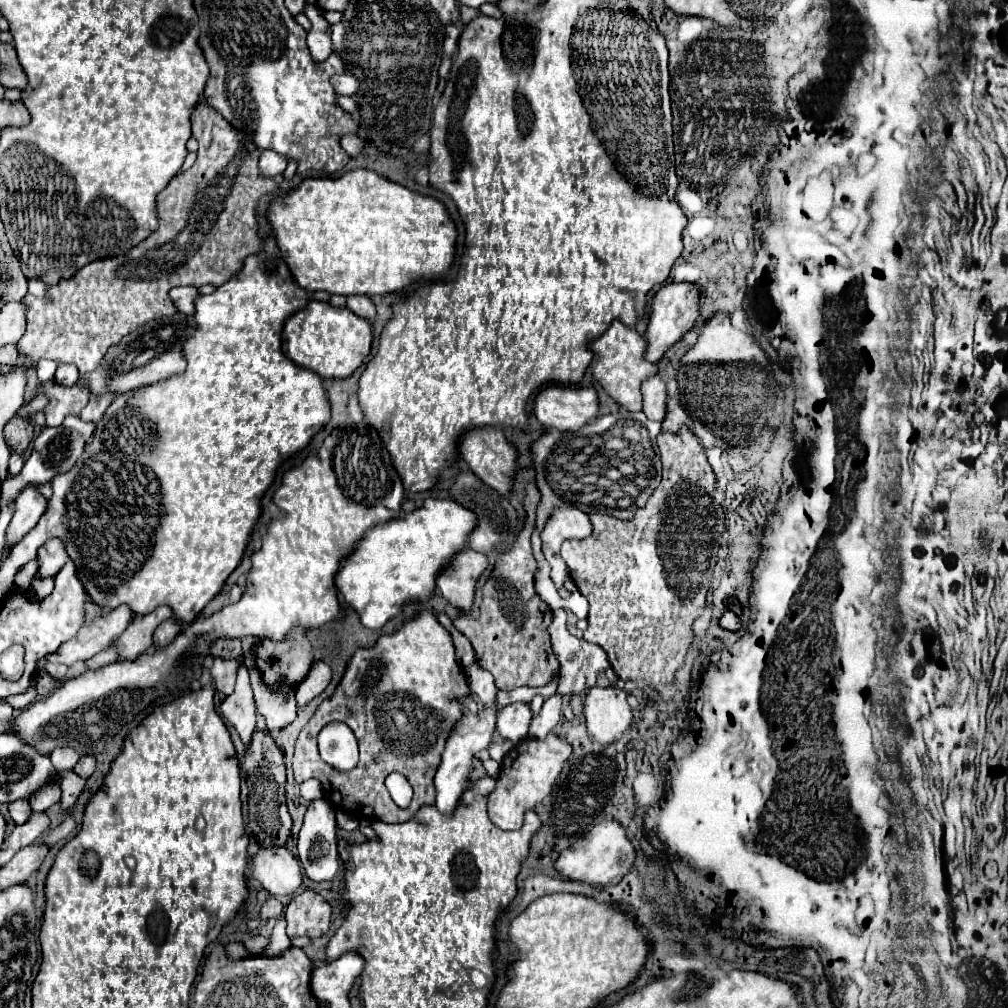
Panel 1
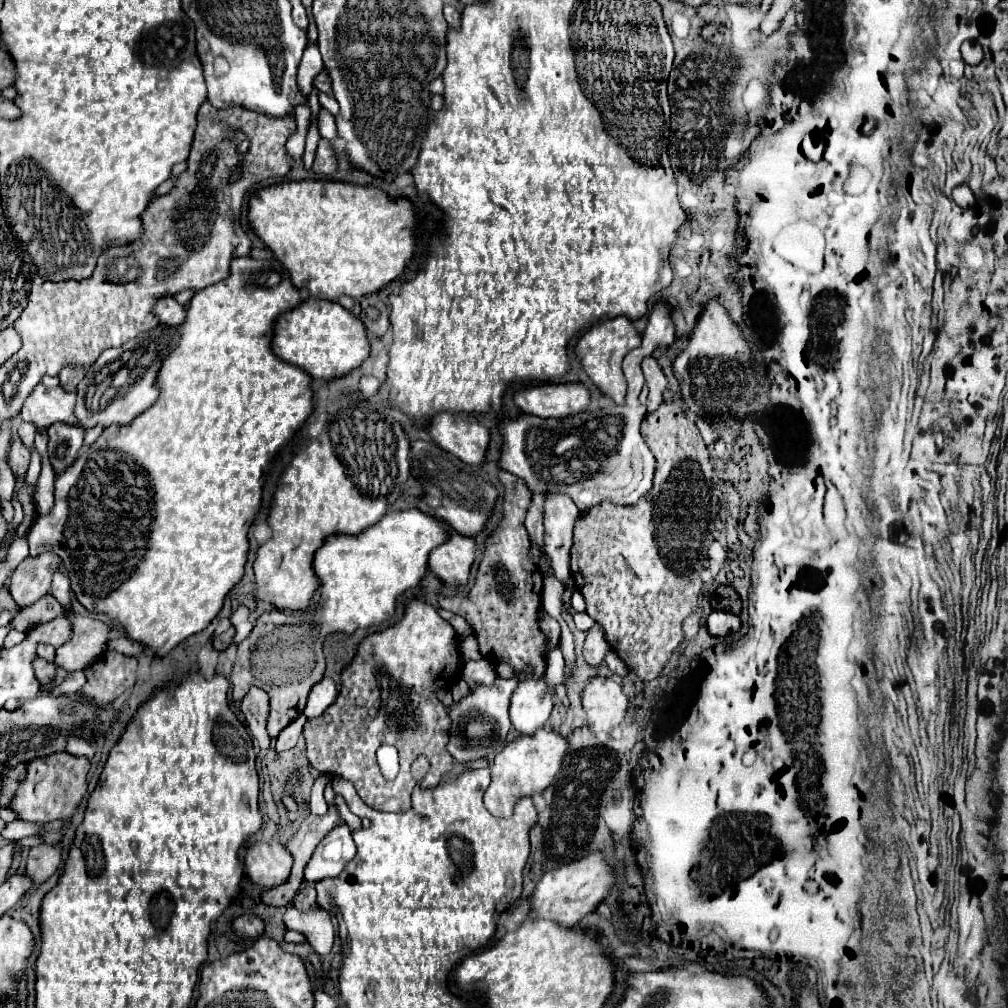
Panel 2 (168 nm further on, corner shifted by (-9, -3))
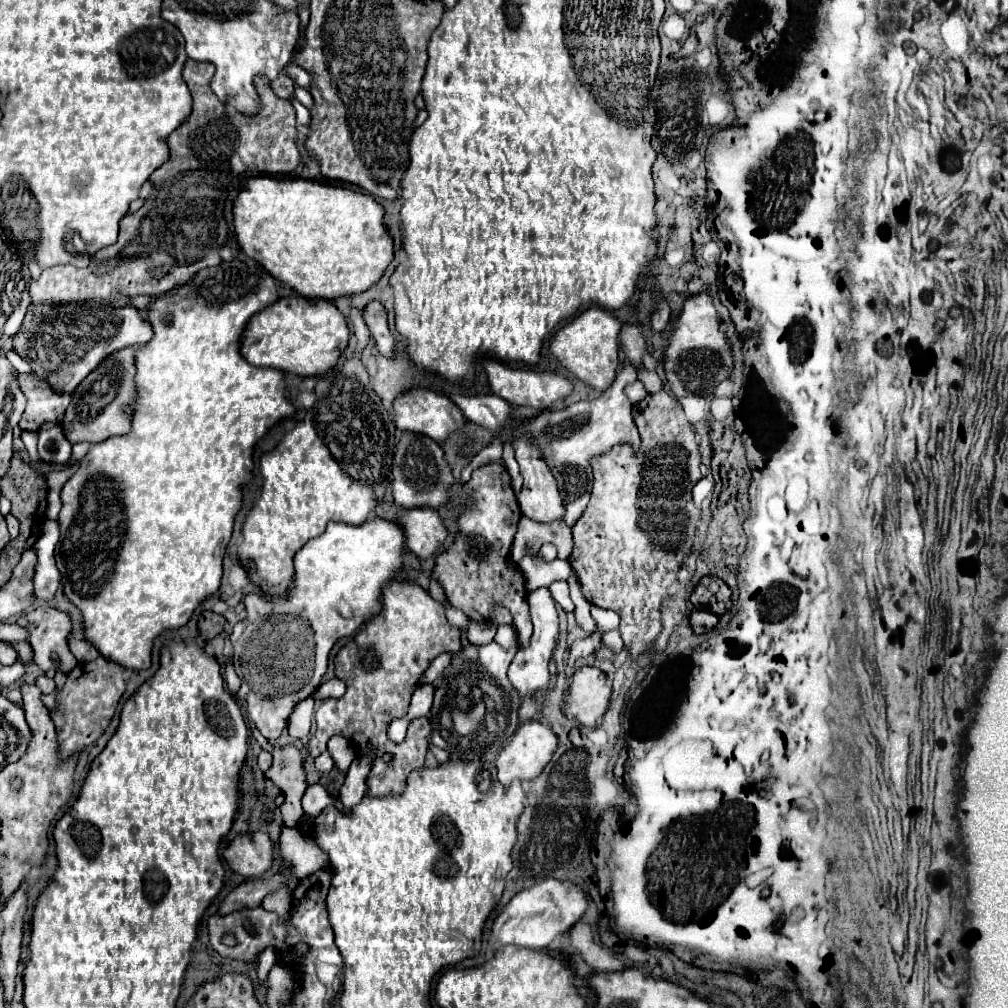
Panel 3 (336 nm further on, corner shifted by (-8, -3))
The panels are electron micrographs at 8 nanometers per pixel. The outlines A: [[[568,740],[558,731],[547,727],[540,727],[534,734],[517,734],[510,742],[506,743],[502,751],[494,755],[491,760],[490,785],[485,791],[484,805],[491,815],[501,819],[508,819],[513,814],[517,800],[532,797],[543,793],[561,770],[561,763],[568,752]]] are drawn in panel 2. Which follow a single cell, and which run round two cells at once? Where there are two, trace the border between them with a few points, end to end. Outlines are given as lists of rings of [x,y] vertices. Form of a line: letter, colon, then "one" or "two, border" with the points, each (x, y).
A: one

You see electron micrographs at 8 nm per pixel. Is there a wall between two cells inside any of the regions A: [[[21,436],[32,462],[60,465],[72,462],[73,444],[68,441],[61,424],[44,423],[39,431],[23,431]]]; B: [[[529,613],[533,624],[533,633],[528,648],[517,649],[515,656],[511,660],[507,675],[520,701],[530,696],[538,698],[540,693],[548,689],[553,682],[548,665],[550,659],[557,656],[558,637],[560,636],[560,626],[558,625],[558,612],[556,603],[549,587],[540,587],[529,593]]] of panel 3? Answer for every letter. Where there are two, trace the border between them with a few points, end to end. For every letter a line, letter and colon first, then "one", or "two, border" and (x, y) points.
A: two, border (38, 431), (37, 452), (43, 461)
B: one

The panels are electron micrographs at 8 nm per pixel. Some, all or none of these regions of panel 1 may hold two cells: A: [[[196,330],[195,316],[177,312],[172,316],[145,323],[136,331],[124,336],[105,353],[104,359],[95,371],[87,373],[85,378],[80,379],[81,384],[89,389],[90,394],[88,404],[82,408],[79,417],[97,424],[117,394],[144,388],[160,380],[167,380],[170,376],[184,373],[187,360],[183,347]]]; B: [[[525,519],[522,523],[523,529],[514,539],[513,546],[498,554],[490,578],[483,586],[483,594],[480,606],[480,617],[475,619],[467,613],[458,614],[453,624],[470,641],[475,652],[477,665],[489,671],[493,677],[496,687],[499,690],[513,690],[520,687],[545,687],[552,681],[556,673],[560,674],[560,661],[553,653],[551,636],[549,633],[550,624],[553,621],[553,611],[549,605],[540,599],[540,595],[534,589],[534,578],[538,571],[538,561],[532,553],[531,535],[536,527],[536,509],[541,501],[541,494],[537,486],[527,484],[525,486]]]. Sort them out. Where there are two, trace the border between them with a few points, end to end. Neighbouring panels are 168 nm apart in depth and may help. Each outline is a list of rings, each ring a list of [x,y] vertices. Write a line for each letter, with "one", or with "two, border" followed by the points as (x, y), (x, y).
A: two, border (90, 393), (102, 395), (105, 392), (113, 391), (116, 394)
B: one

